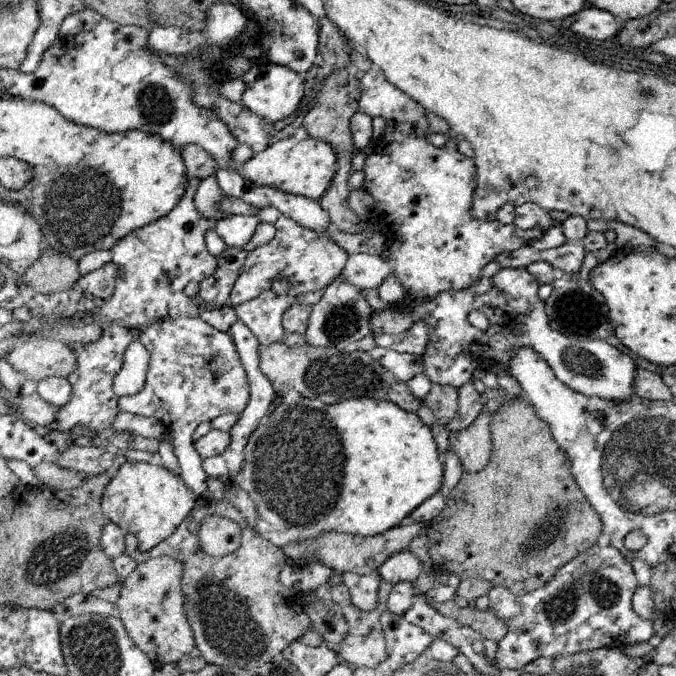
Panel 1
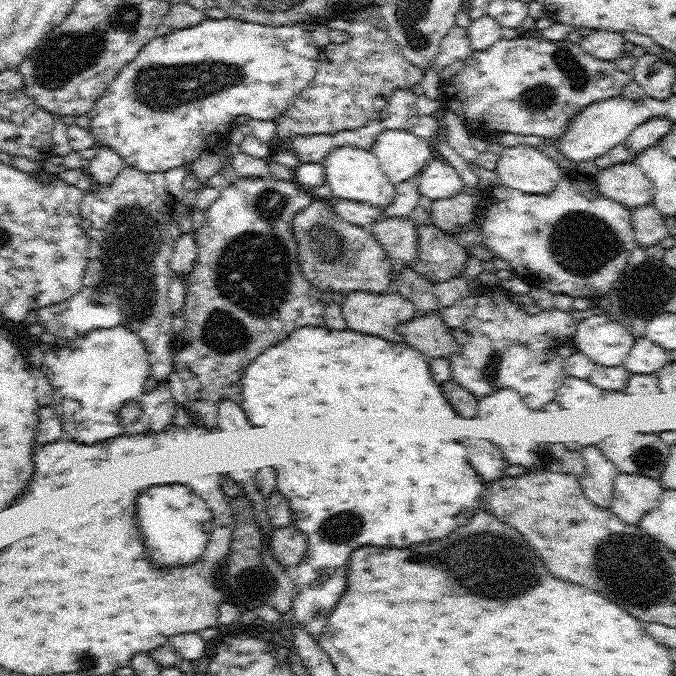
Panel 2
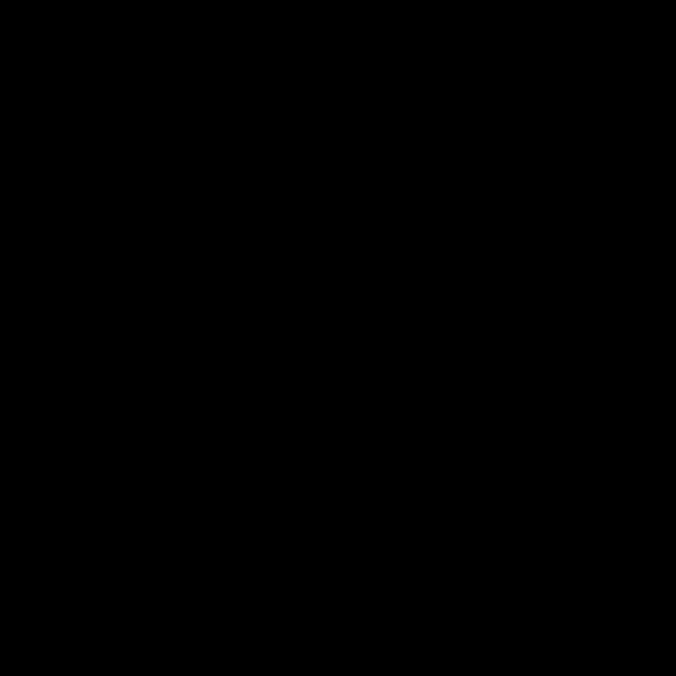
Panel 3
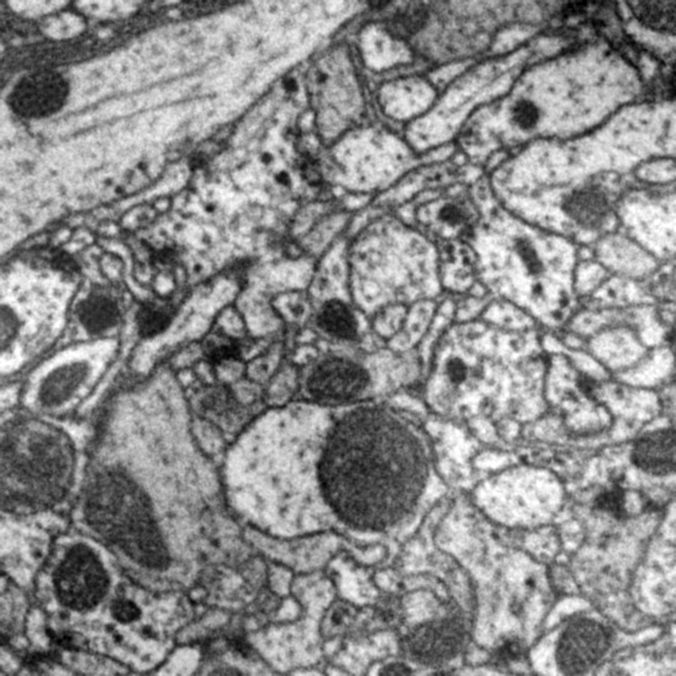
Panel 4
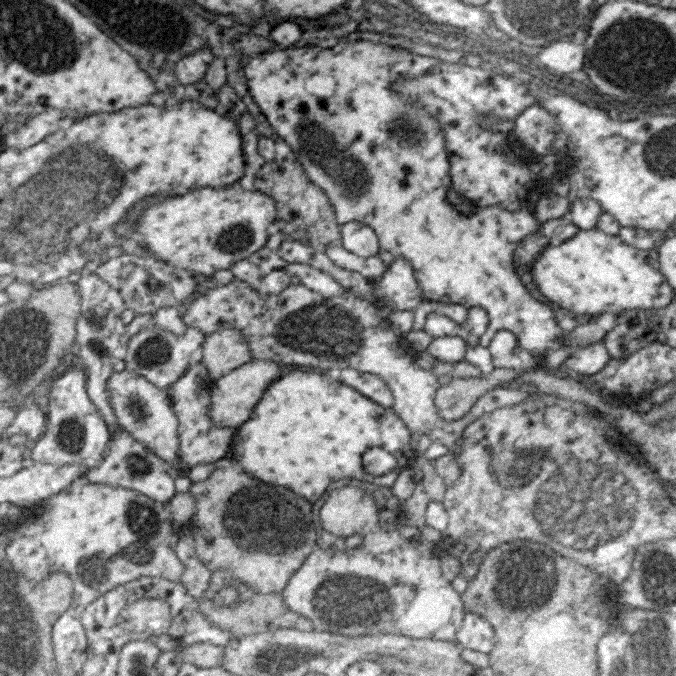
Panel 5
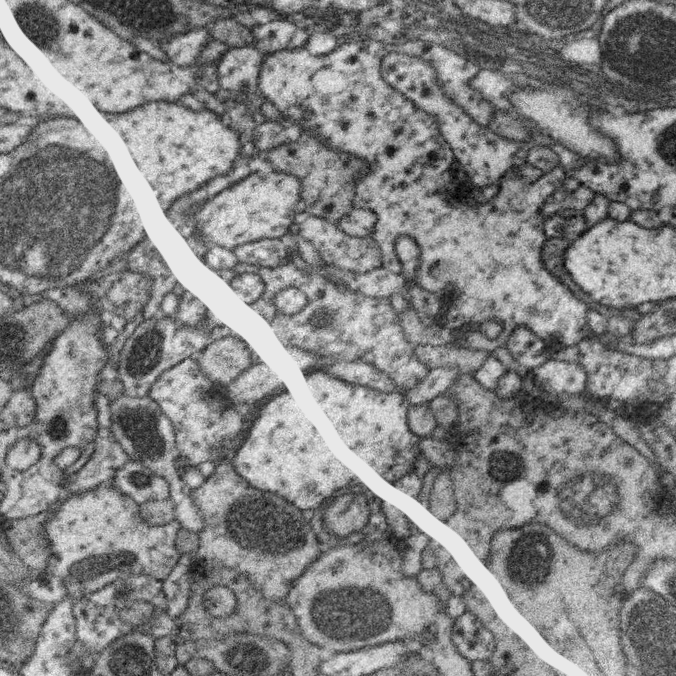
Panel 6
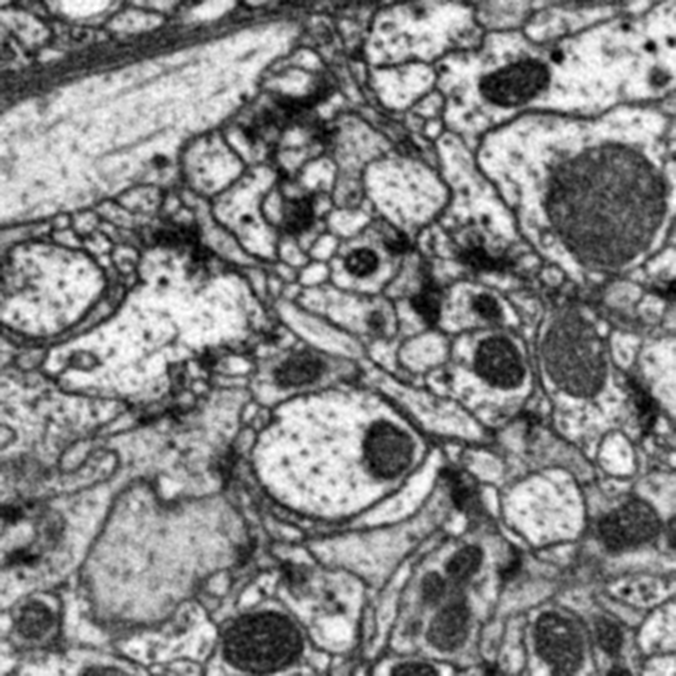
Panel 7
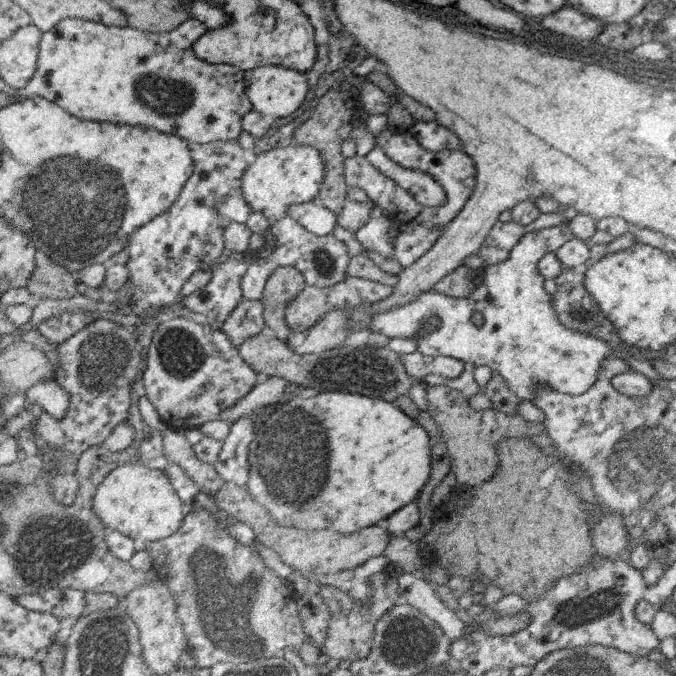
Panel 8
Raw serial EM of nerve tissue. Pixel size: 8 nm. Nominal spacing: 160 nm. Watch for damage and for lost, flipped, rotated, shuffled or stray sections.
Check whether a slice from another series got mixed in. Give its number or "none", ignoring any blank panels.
2

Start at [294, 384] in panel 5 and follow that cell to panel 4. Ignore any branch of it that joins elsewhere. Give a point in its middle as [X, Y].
[357, 469]

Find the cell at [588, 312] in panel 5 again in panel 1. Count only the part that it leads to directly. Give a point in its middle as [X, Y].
[647, 295]

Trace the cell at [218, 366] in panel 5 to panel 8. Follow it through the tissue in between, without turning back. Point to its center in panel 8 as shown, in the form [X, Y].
[377, 373]

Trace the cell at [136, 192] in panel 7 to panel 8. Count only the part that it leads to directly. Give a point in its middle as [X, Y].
[522, 340]

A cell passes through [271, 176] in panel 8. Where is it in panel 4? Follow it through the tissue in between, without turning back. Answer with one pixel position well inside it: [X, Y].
[366, 161]

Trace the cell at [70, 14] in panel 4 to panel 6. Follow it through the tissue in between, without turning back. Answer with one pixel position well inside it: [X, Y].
[494, 12]

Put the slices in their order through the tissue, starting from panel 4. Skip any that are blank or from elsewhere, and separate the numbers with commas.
4, 1, 8, 7, 6, 5

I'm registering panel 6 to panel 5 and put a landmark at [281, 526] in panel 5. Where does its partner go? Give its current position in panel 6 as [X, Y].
[274, 532]

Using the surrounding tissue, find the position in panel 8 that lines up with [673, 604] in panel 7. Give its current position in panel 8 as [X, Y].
[2, 604]

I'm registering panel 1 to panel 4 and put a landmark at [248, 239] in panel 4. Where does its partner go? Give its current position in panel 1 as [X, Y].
[427, 239]

